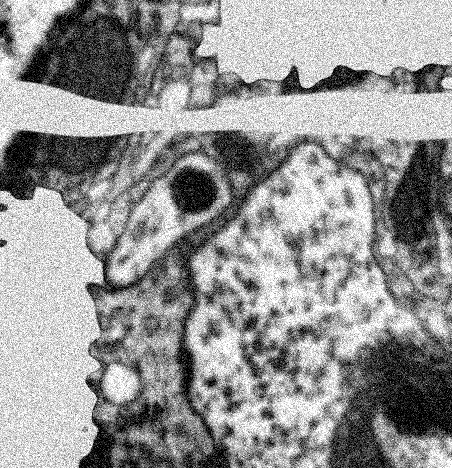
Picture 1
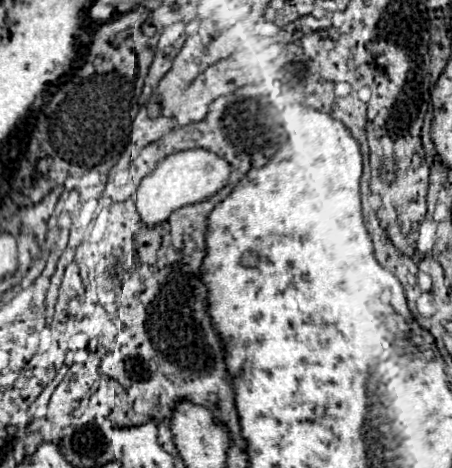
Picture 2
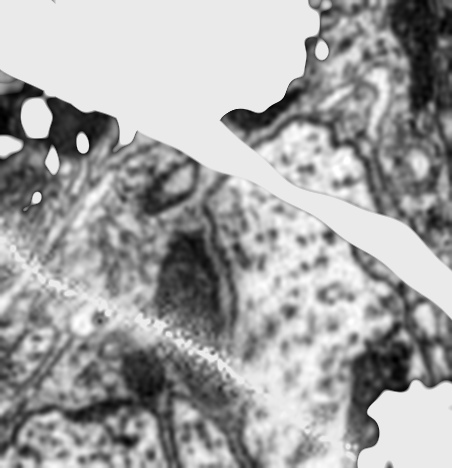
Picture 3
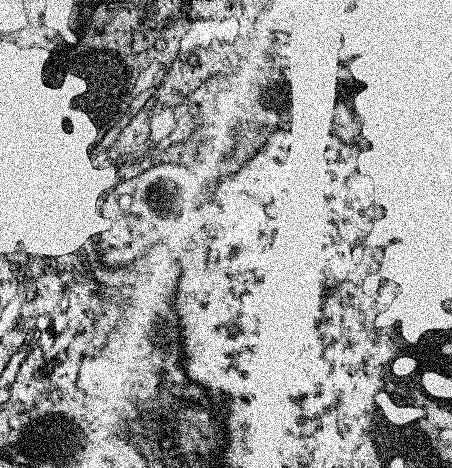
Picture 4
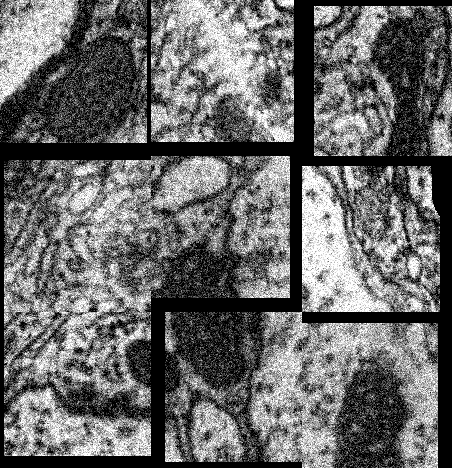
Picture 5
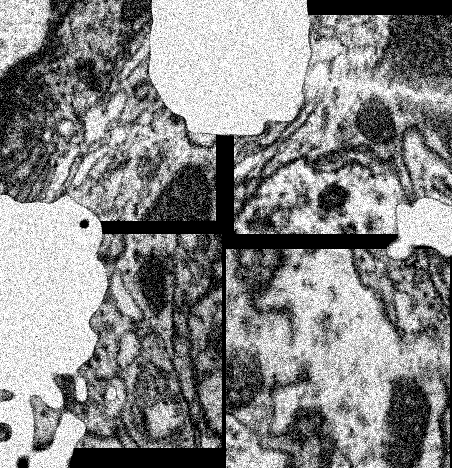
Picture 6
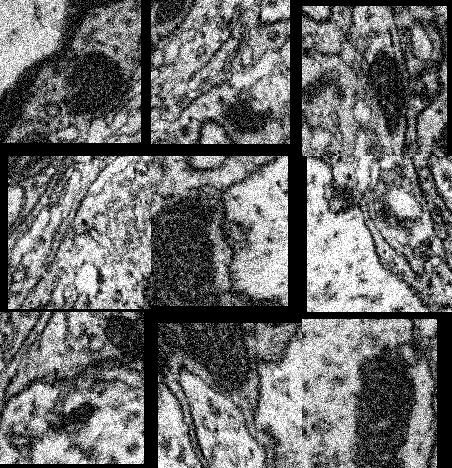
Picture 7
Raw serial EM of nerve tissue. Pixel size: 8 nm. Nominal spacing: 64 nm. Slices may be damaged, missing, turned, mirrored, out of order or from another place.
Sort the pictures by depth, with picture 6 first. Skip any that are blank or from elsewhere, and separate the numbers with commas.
6, 7, 3, 5, 2, 4, 1

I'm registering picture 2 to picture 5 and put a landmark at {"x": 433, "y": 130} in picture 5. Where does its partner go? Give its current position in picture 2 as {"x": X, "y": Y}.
{"x": 438, "y": 92}

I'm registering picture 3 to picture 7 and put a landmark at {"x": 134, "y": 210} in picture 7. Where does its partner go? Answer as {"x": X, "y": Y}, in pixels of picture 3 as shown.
{"x": 121, "y": 239}

